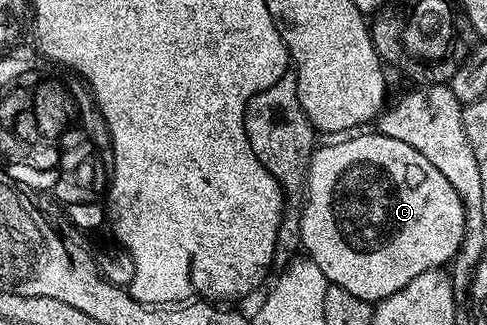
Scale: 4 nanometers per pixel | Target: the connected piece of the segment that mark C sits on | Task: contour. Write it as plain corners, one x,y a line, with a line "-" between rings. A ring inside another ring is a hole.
362,131
357,135
347,136
345,139
334,139
331,140
334,141
331,145
319,144
315,148
314,153
310,156
310,166
306,172
306,203
302,206
300,235
305,256
314,261
316,267
320,267
320,271
324,271
329,284
344,287
344,291
350,292
351,295
357,295
359,299
377,303
388,295
400,291
400,287
408,287
408,283
412,283
412,279
416,279
416,275
429,269
441,269
451,264
463,239
466,238
466,212
460,195
456,195
456,190
452,188
452,183
448,183
448,179
444,179
444,175
440,175
440,171
436,171
436,167
432,167
432,163
428,163
428,159
424,159
424,155
420,155
420,151
402,145
400,139
385,137
383,133
366,132
370,131

